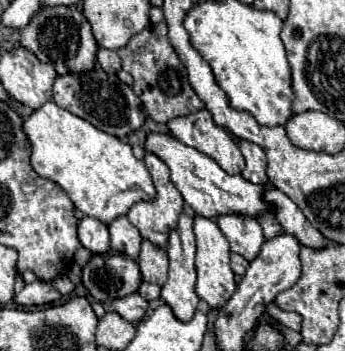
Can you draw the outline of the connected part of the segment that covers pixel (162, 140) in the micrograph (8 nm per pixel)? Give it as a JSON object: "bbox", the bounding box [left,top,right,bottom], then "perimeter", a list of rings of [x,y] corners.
{"bbox":[145,134,265,218],"perimeter":[[[149,134],[145,148],[159,156],[171,170],[171,180],[175,188],[181,192],[183,200],[193,208],[195,214],[205,218],[217,218],[219,214],[245,214],[257,216],[265,212],[265,202],[261,202],[261,186],[247,182],[243,176],[227,174],[213,158],[197,152],[191,146],[175,140],[169,134]]]}

